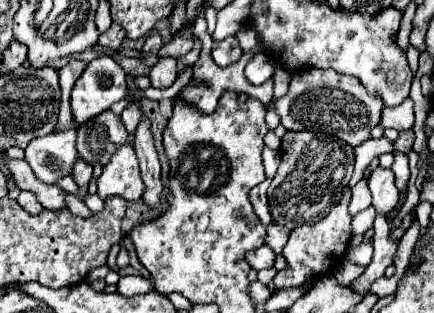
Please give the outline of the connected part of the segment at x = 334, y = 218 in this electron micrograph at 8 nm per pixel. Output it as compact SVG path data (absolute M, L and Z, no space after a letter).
M345 188L343 198L339 204L335 204L331 208L331 214L327 214L321 222L313 224L313 226L299 226L291 232L289 242L283 250L283 256L287 260L287 268L277 272L275 276L275 288L293 288L293 286L301 286L305 280L309 280L311 276L321 276L321 274L331 274L335 270L335 266L339 264L341 256L347 250L349 238L351 238L351 214L347 210L351 200L351 192L349 188Z

